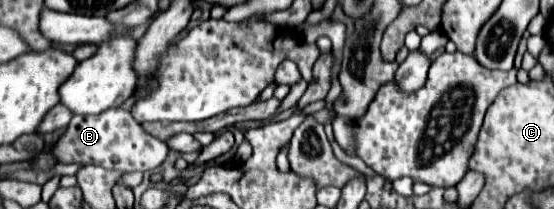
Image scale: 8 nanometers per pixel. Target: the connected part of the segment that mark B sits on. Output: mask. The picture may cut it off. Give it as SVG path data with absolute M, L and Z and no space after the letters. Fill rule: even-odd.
M121 108L105 110L97 116L75 116L71 118L65 134L57 140L57 152L61 152L61 162L71 164L95 164L109 170L123 170L123 172L149 172L159 168L167 154L169 146L151 134L147 134L141 124L135 122L131 112Z

